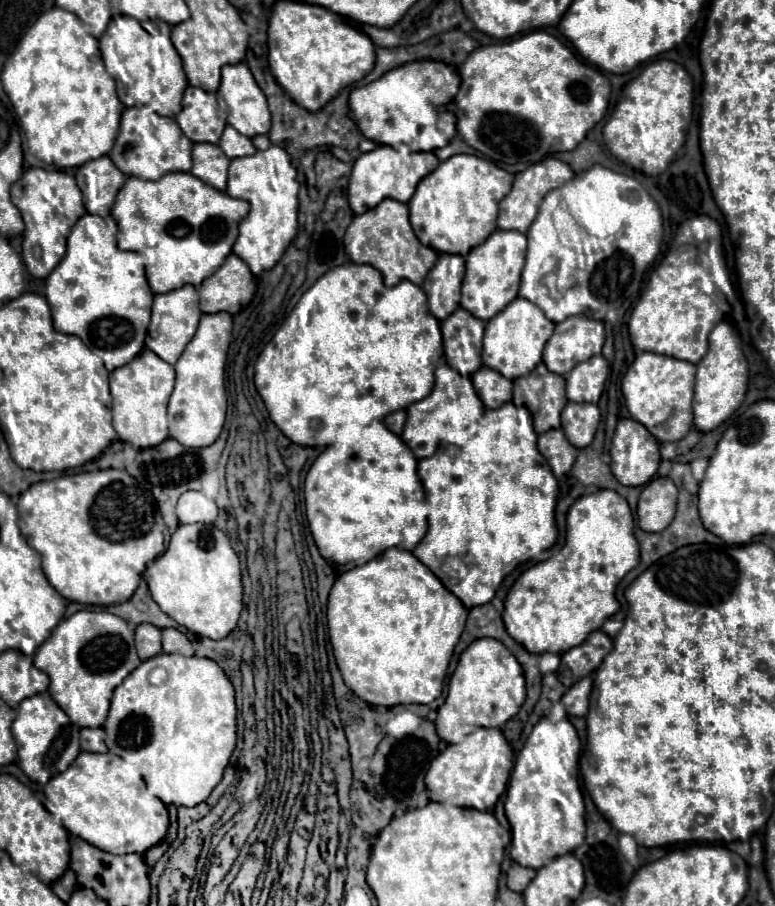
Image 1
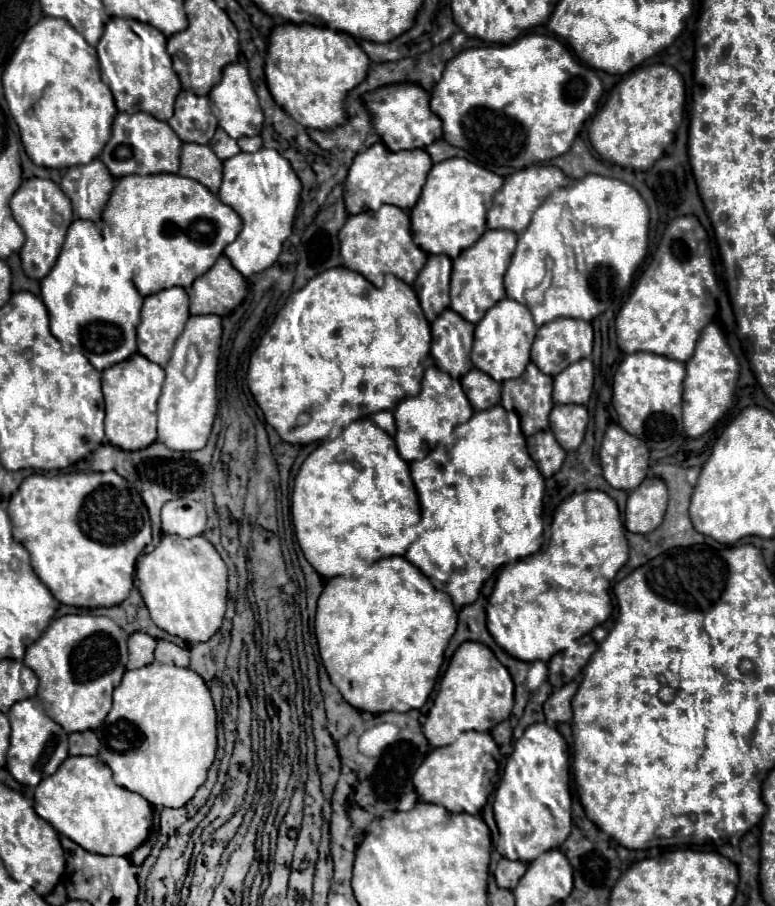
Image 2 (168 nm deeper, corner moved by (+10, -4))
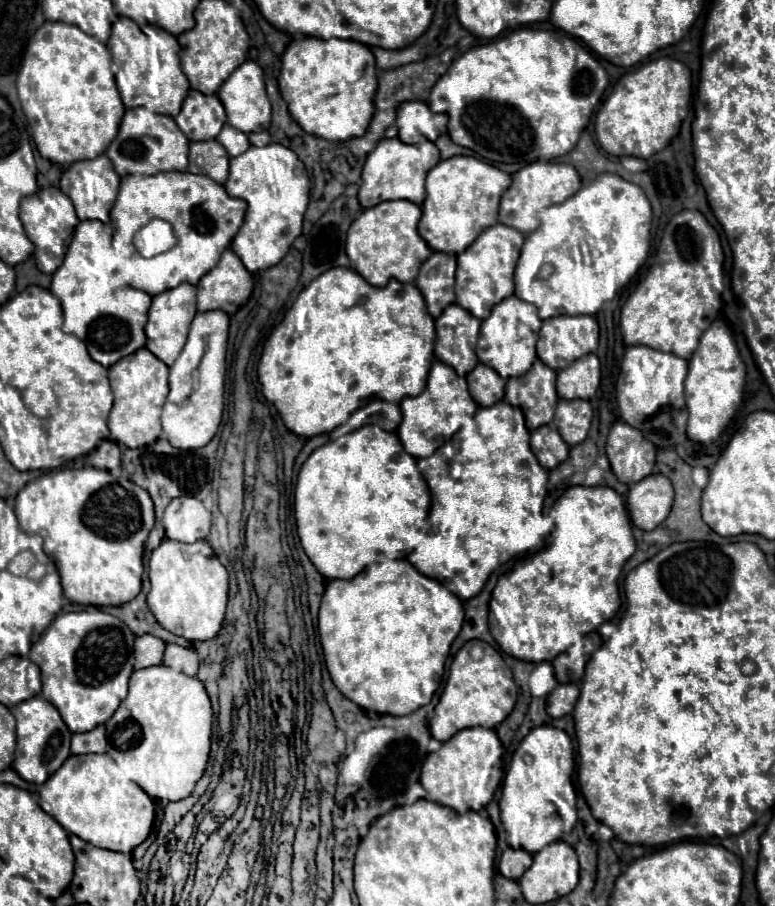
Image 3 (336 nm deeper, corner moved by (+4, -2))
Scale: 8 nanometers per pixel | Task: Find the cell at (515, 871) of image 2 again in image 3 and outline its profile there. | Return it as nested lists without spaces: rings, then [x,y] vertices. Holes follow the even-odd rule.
[[[507,848],[501,856],[501,862],[499,862],[499,870],[503,876],[511,878],[511,880],[519,880],[519,876],[531,866],[531,854],[527,850],[513,850],[513,848]]]

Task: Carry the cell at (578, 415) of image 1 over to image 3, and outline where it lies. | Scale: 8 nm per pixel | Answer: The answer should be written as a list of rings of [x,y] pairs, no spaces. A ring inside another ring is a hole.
[[[559,400],[553,424],[569,446],[585,440],[591,426],[593,410],[587,400]]]

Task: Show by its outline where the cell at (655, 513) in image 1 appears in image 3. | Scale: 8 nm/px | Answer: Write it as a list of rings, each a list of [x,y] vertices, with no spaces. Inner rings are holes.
[[[651,474],[629,488],[627,510],[641,530],[657,528],[673,506],[673,484],[663,474]]]

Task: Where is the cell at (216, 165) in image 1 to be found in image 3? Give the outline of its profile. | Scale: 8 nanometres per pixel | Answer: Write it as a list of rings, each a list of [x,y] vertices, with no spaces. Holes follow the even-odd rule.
[[[217,140],[191,142],[189,172],[211,176],[215,182],[225,184],[229,170],[229,154]]]

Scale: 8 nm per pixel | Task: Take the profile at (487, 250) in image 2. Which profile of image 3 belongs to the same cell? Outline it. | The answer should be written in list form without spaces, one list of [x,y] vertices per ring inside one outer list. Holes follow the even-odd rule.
[[[495,224],[487,228],[467,250],[457,256],[457,280],[455,294],[457,304],[467,308],[475,318],[483,320],[491,314],[491,308],[503,298],[513,294],[513,272],[521,254],[525,236],[505,224]]]

